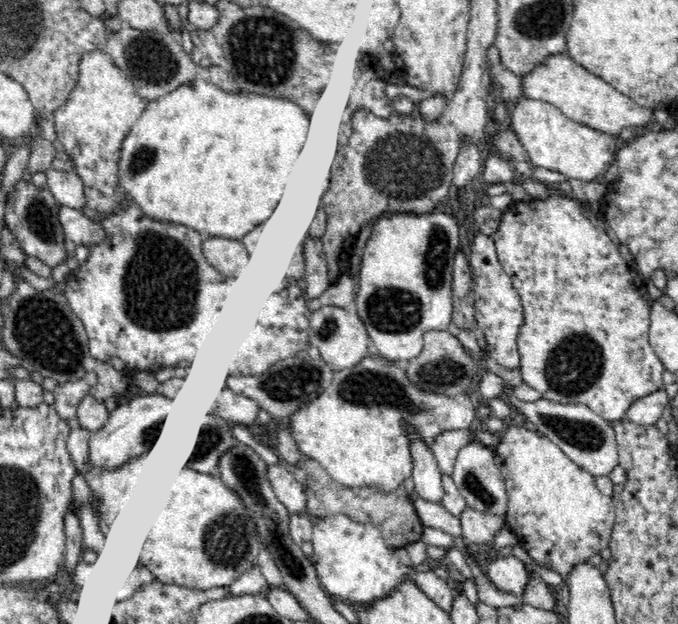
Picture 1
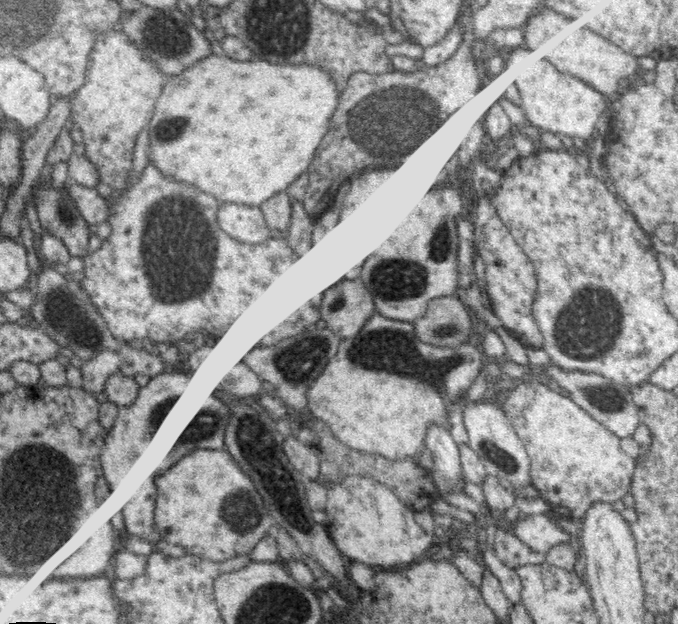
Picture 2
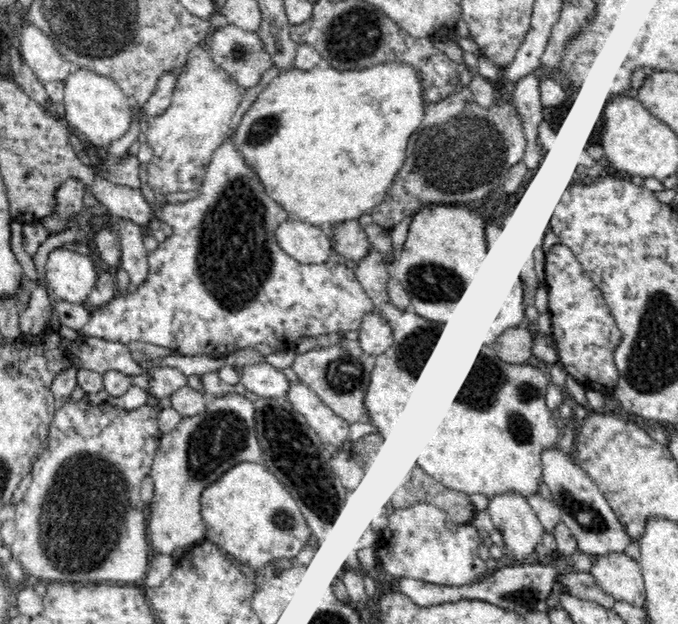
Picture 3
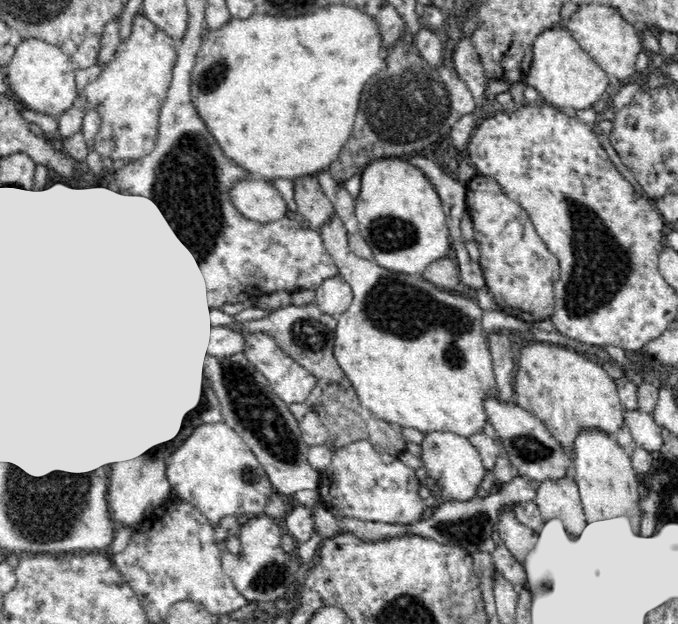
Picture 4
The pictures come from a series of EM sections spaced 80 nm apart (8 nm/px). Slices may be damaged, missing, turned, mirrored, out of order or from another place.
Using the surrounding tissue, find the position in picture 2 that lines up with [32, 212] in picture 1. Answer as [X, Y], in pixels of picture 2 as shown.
[50, 194]

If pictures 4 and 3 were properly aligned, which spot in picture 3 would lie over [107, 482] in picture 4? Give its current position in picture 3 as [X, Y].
[147, 523]

